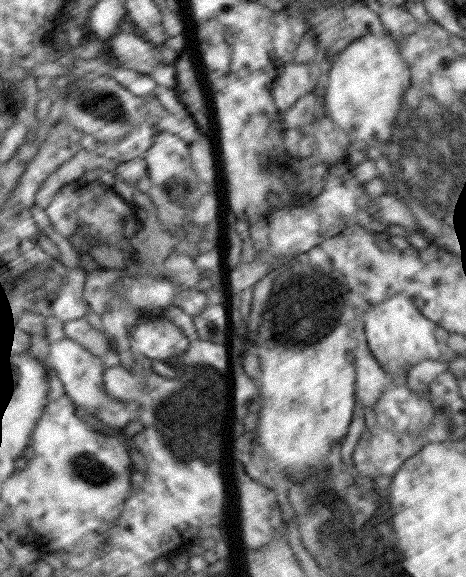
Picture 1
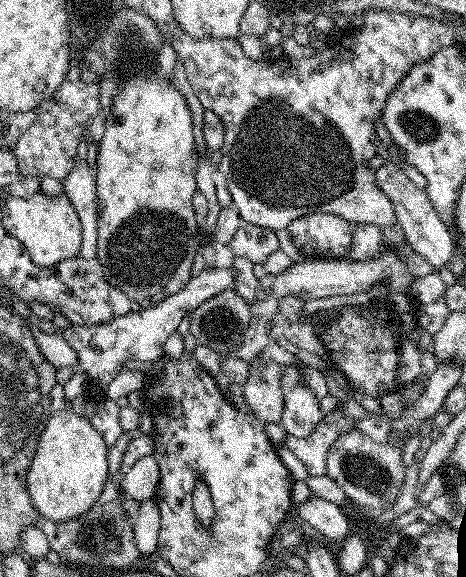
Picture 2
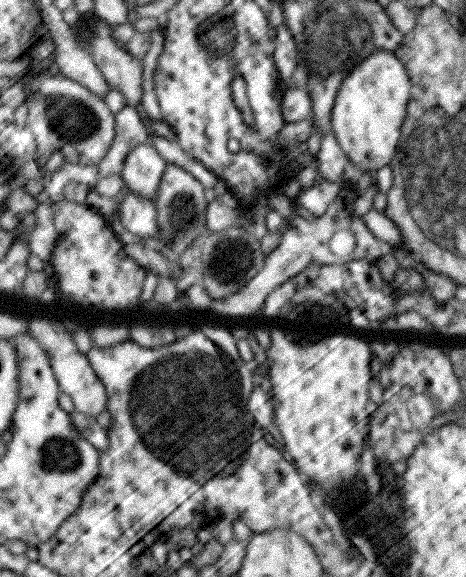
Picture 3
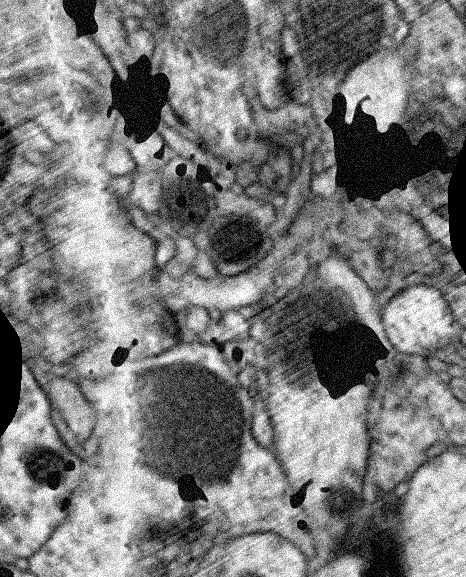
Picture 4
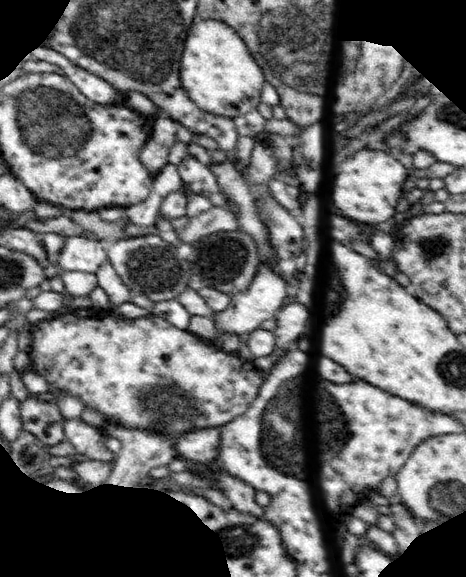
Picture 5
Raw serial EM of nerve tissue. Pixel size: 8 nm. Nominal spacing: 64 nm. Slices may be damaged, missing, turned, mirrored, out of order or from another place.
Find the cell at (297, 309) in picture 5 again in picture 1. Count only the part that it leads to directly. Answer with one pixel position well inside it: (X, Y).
(214, 324)

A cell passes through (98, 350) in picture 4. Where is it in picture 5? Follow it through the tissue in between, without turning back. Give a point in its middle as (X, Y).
(200, 444)

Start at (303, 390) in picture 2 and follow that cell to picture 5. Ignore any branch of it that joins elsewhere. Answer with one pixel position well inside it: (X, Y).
(80, 253)

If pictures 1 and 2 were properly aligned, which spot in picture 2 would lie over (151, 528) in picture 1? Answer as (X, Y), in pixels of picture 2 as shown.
(364, 63)

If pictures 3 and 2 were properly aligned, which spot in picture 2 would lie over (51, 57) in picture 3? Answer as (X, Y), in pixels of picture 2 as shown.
(389, 536)

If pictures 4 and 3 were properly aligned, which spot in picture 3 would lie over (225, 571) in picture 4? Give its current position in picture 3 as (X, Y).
(236, 574)

